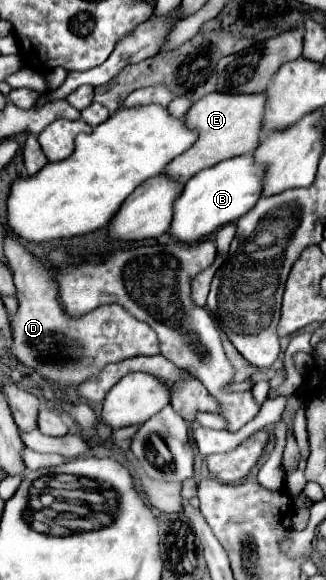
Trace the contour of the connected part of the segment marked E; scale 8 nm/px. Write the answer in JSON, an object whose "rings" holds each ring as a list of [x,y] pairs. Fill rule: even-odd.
{"rings":[[[210,93],[208,97],[202,97],[188,109],[184,117],[186,127],[196,129],[198,139],[188,151],[184,151],[172,163],[166,165],[164,175],[184,185],[192,175],[196,175],[202,169],[208,169],[236,155],[252,153],[260,143],[260,113],[262,111],[264,111],[264,95],[236,97],[236,95],[224,95],[224,93]]]}

